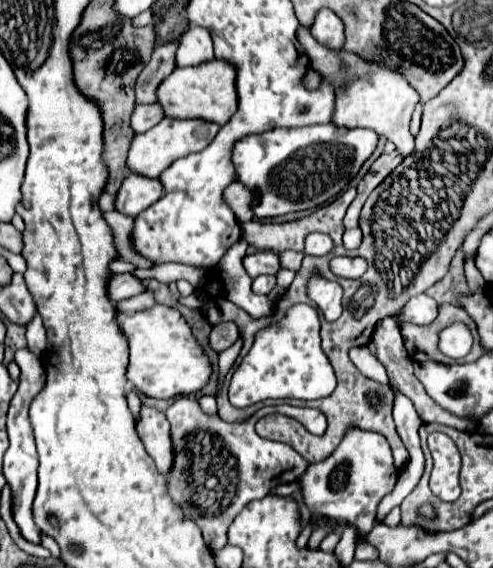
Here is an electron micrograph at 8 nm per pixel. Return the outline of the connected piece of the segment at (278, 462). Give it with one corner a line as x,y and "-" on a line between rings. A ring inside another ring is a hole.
186,396
178,398
166,410
176,448
174,470
168,476
168,490
176,502
184,504
182,508
186,514
190,514
190,518
194,518
194,522
200,526
206,538
206,546
210,546
212,552
226,546
226,530
244,506
264,498
268,490
278,484
290,484
298,480
298,474
302,474
302,470
308,466
292,446
260,438
256,434
254,424
258,418
274,412
298,418
298,422
310,434
322,436
326,432
326,416
320,410
286,404
264,406
246,422
236,424
228,424
218,416
204,414
198,402

